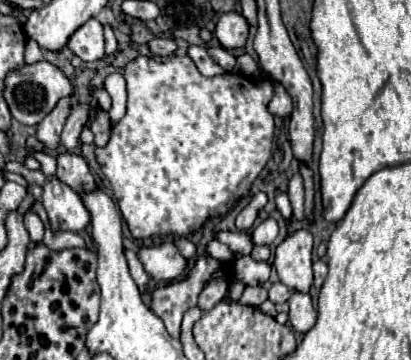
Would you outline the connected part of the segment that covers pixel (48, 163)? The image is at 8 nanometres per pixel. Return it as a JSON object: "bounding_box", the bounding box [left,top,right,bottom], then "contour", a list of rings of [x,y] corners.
{"bounding_box":[32,152,56,176],"contour":[[[32,152],[32,156],[40,162],[42,172],[44,172],[46,176],[52,176],[52,174],[56,172],[56,158],[54,158],[54,156],[50,156],[50,154],[46,154],[46,152]]]}

